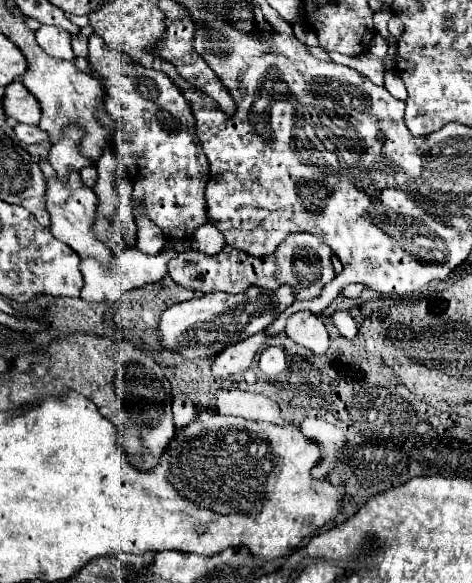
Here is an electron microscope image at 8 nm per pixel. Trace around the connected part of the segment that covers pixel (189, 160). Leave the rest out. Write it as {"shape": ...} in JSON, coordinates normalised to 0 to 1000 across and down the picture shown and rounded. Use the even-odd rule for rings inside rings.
{"shape":[[[206,58],[189,62],[189,117],[206,134],[222,137],[227,148],[222,182],[231,196],[244,202],[244,209],[256,216],[248,257],[244,257],[244,271],[252,278],[248,309],[256,309],[256,295],[265,295],[278,305],[282,360],[290,353],[303,353],[307,367],[316,367],[316,377],[324,377],[324,384],[333,384],[354,408],[375,408],[375,412],[405,408],[413,391],[439,381],[434,312],[443,298],[443,281],[426,257],[426,244],[413,230],[409,220],[413,206],[405,185],[396,182],[396,172],[388,168],[388,158],[345,123],[290,113],[278,99],[231,86]]]}

